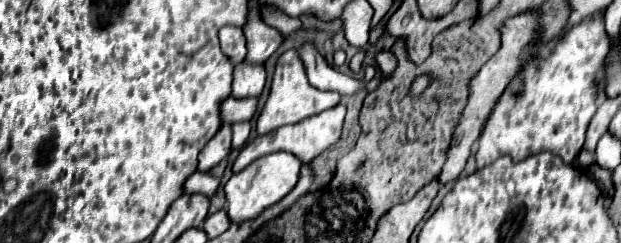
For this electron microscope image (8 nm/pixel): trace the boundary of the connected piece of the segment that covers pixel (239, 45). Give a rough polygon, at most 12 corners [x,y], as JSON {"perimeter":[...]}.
{"perimeter":[[222,26],[222,52],[238,64],[246,56],[244,32],[238,26]]}

